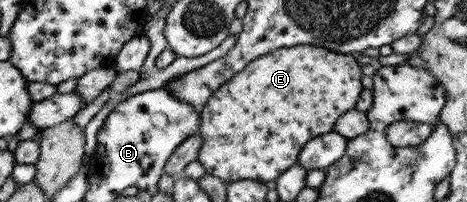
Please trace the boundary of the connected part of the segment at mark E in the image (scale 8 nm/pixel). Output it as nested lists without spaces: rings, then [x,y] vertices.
[[[298,45],[291,47],[281,47],[273,50],[267,55],[259,56],[257,59],[250,61],[239,73],[232,75],[231,79],[217,88],[215,92],[211,94],[207,103],[203,107],[201,114],[201,125],[199,125],[199,131],[203,138],[203,145],[199,150],[197,160],[205,166],[208,175],[214,176],[218,182],[234,182],[237,180],[257,180],[260,182],[267,182],[276,180],[285,170],[297,164],[297,159],[301,149],[305,143],[311,141],[314,137],[333,132],[335,123],[339,120],[341,115],[344,115],[347,111],[352,111],[363,91],[363,85],[361,84],[361,77],[363,72],[361,66],[357,62],[358,54],[343,54],[341,52],[333,52],[325,47],[317,47],[315,45]]]

